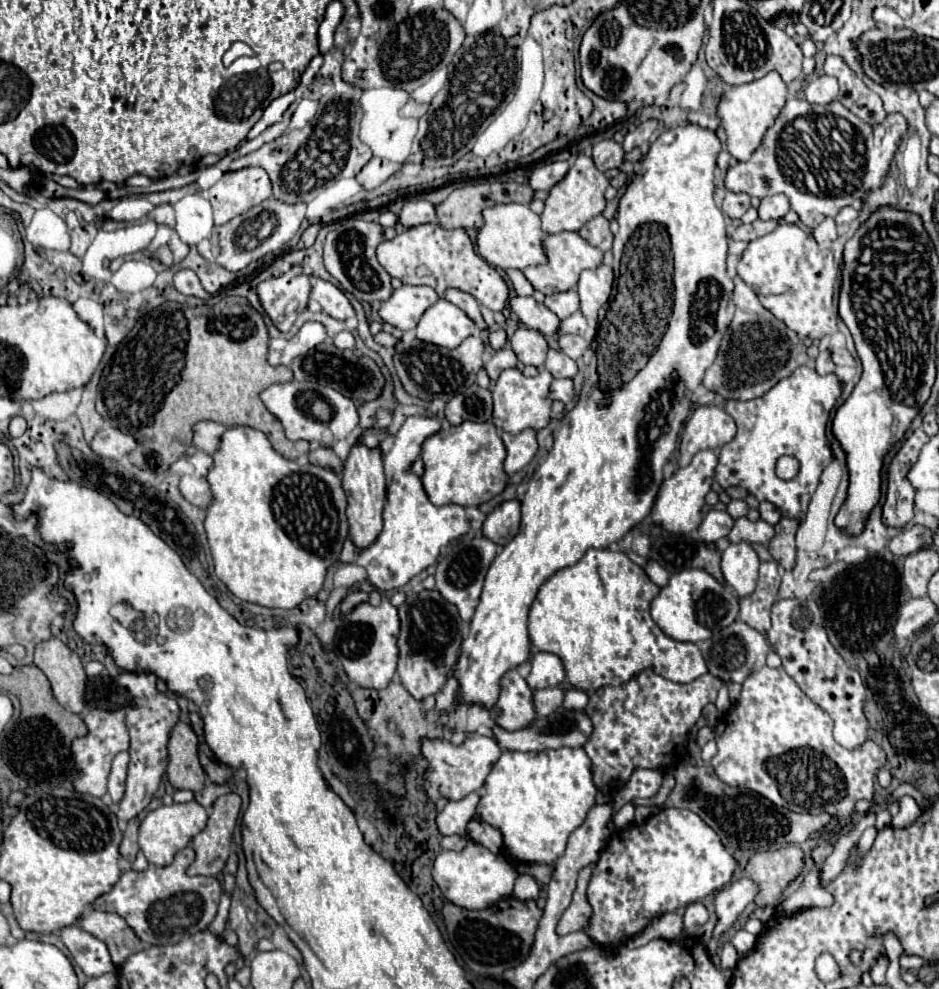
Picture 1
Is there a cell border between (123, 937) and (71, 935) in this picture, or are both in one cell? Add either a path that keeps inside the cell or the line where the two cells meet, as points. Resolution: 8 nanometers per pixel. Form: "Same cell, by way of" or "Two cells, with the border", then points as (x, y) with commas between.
Two cells, with the border (77, 924), (80, 929), (83, 929), (86, 933), (91, 933), (91, 936), (97, 937), (108, 946), (113, 964), (117, 968)

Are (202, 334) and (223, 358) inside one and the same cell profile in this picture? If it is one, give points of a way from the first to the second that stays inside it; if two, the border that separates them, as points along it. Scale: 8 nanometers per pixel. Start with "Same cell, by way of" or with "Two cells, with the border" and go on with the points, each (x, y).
Same cell, by way of (211, 351)

